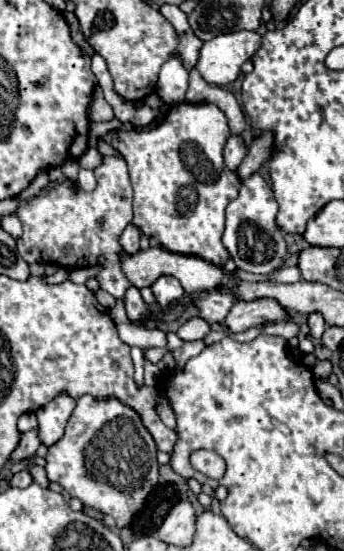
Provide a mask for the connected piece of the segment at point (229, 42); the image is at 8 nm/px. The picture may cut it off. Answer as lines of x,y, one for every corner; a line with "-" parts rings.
245,29
217,35
215,39
203,43
197,69
207,83
225,87
237,79
241,65
251,59
251,55
259,49
259,43
261,35

